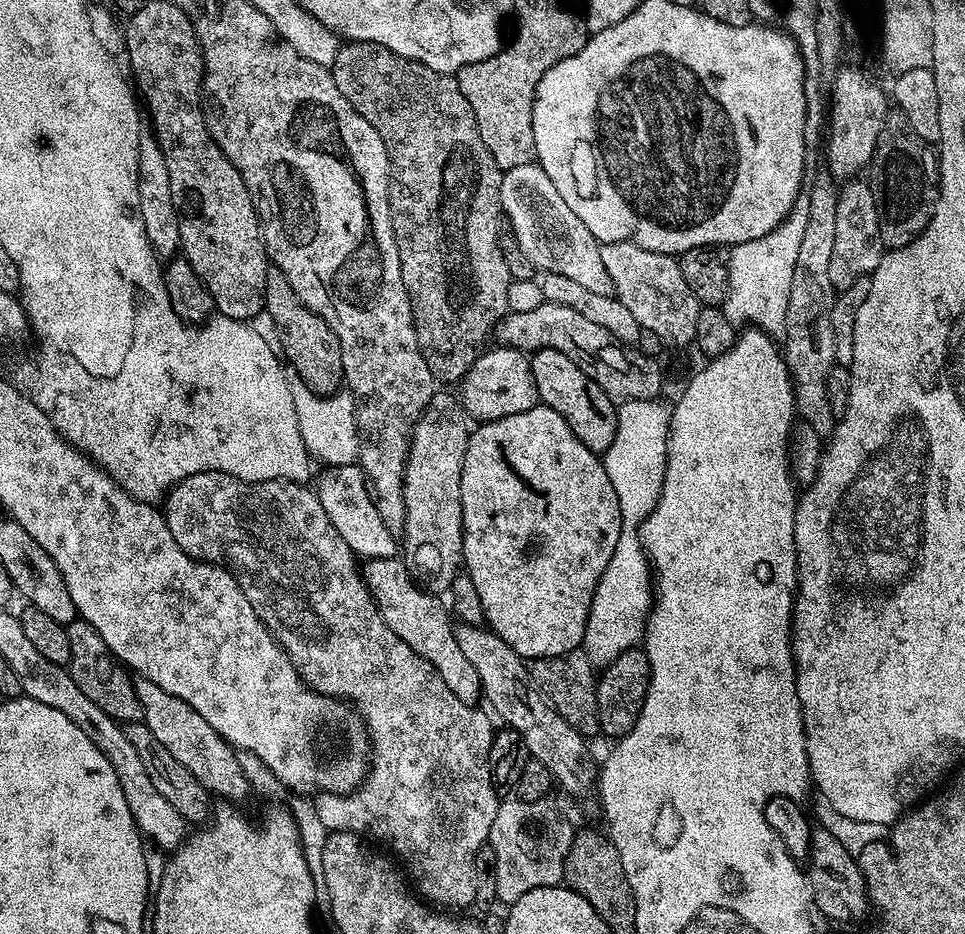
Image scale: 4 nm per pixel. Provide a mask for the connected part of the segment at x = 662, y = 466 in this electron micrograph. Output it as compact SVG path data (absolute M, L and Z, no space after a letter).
M626 400L616 409L618 430L614 442L602 454L604 469L610 478L610 486L614 486L614 494L618 494L618 506L622 514L624 528L620 531L618 546L614 546L614 554L610 562L606 562L606 570L602 570L602 578L594 590L594 598L590 606L590 614L586 622L586 634L582 651L589 656L593 665L607 666L613 664L623 652L637 647L644 638L644 626L648 622L648 614L652 610L654 599L654 573L648 556L640 541L640 527L644 519L651 514L658 498L662 494L662 482L668 465L668 423L672 421L669 405L654 400Z

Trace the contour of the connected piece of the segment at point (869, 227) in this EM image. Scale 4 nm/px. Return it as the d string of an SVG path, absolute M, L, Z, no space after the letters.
M860 178L849 179L836 200L836 229L834 254L830 258L830 278L837 293L871 274L886 251L884 243L880 241L880 215L876 213L876 199L871 187L862 181Z

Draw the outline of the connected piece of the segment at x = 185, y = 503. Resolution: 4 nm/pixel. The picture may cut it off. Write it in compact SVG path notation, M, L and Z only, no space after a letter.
M199 472L168 489L162 500L162 511L164 520L170 526L170 534L174 534L174 542L178 542L178 546L182 546L182 550L186 554L190 554L190 558L205 564L219 564L236 577L250 606L254 606L254 614L258 614L258 618L268 627L275 640L283 646L284 653L290 658L290 662L296 667L296 673L304 679L304 683L324 696L334 696L351 702L364 717L372 742L372 755L367 777L363 785L355 792L343 794L322 792L315 797L317 814L324 827L328 828L329 832L364 834L364 831L368 831L374 839L389 844L404 859L403 867L406 872L406 867L408 867L407 875L410 880L410 875L412 875L411 883L413 885L416 883L420 887L419 895L425 901L436 906L443 906L448 910L460 910L456 908L464 908L467 904L475 905L474 858L480 847L488 843L490 826L494 826L494 814L498 803L498 789L492 783L492 767L490 766L494 727L492 728L491 722L488 721L489 713L487 711L485 711L486 713L479 712L481 710L479 707L462 702L462 698L456 697L448 689L446 682L442 682L442 678L438 678L438 670L434 670L434 666L430 666L430 662L426 662L426 658L414 654L414 650L410 650L410 646L406 646L406 642L402 642L402 638L398 638L398 634L394 634L394 630L390 630L390 626L386 626L376 604L372 601L372 595L368 592L368 586L364 583L358 564L356 568L356 563L358 563L356 553L350 550L350 546L346 546L342 534L338 534L338 530L334 530L334 522L330 522L330 518L326 518L326 510L322 510L322 502L316 497L315 491L303 484L295 484L292 480L271 480L261 484L247 484L246 481L234 478L225 472Z

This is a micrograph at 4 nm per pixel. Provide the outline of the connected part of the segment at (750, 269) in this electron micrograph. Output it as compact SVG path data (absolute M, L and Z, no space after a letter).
M802 194L790 215L770 234L750 242L731 245L728 253L730 278L726 308L737 325L756 326L762 322L765 329L772 330L775 324L777 327L777 316L783 313L790 298L790 282L794 282L794 261L798 258L798 242L802 242L802 234L806 234L808 213L805 210L809 206L810 198Z

